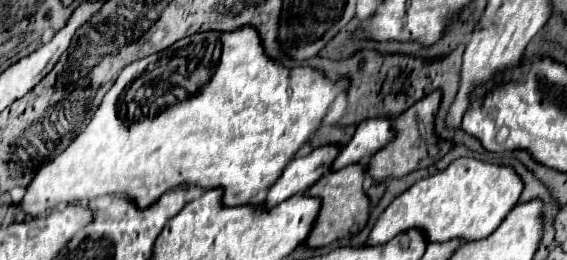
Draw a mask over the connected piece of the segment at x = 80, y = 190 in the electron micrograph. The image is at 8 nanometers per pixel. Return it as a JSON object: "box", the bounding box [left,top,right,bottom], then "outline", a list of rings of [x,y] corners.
{"box":[19,24,349,216],"outline":[[[249,24],[231,32],[205,30],[181,38],[173,46],[141,58],[121,72],[89,126],[75,136],[65,152],[37,172],[19,204],[25,214],[35,216],[61,202],[69,204],[73,200],[93,200],[103,194],[125,192],[143,208],[179,184],[223,186],[223,204],[229,206],[261,202],[297,150],[321,128],[333,100],[339,94],[347,94],[349,88],[349,78],[331,80],[325,72],[311,66],[289,68],[281,60],[273,60],[267,56],[257,28]]]}

